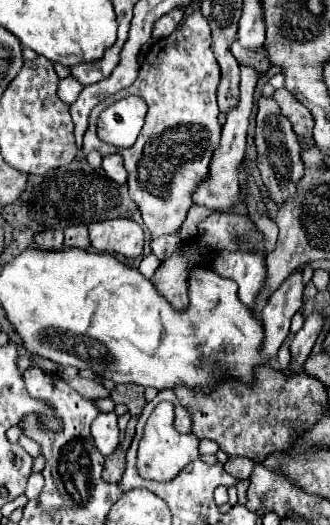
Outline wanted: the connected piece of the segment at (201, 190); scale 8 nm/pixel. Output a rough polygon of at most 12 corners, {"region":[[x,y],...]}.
{"region":[[256,77],[240,79],[240,103],[226,115],[210,171],[192,203],[226,209],[238,201],[238,163]]}

